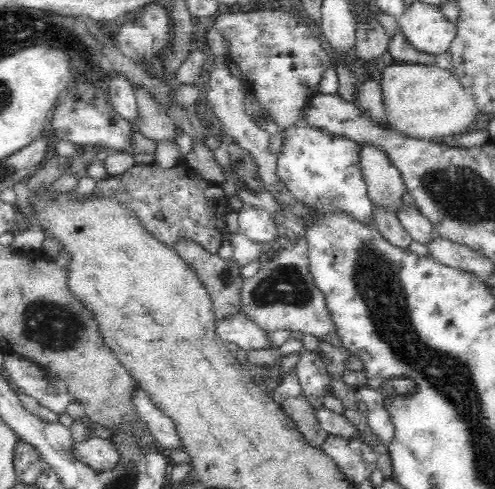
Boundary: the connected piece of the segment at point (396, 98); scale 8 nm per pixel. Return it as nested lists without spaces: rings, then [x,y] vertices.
[[[396,63],[383,66],[381,91],[385,125],[420,141],[441,142],[444,136],[460,136],[478,114],[459,79],[438,66]]]

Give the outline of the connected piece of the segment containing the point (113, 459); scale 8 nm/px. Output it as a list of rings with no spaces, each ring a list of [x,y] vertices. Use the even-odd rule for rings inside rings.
[[[92,438],[74,445],[76,457],[100,472],[114,470],[122,462],[122,451],[113,441]]]

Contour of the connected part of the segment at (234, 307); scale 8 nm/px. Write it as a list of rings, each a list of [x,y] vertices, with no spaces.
[[[191,240],[180,242],[175,250],[184,261],[184,264],[193,270],[198,281],[202,283],[204,291],[206,291],[211,299],[216,323],[224,322],[230,316],[242,313],[242,310],[244,310],[242,288],[247,282],[247,278],[242,273],[243,266],[234,257],[231,259],[220,258],[215,254],[209,253],[205,248]]]

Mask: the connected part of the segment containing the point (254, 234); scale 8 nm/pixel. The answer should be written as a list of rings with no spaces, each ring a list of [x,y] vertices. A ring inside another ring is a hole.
[[[244,203],[238,212],[237,222],[242,233],[265,248],[283,237],[280,226],[276,226],[274,218],[266,210],[248,203]]]

